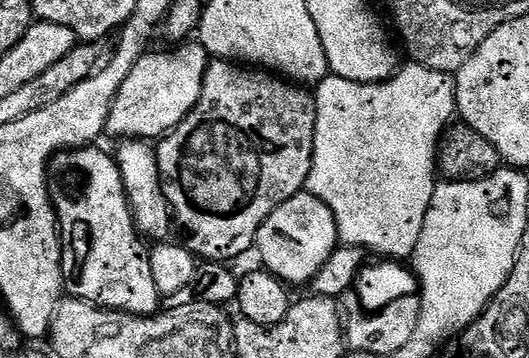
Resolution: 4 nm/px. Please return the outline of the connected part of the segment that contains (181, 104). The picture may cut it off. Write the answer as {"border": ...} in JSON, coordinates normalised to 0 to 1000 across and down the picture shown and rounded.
{"border":[[[348,117],[327,145],[282,140],[238,207],[238,229],[212,279],[204,321],[202,377],[225,385],[263,385],[282,397],[318,377],[367,307],[382,263],[382,229],[397,159],[376,117]]]}

